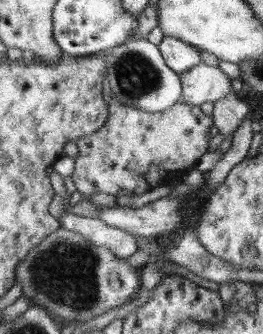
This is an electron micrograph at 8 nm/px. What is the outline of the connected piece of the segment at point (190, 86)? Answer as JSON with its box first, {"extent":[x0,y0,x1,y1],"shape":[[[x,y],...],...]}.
{"extent":[178,65,232,107],"shape":[[[194,65],[190,71],[178,75],[182,85],[182,103],[200,107],[202,103],[216,103],[232,93],[230,79],[210,65]]]}

